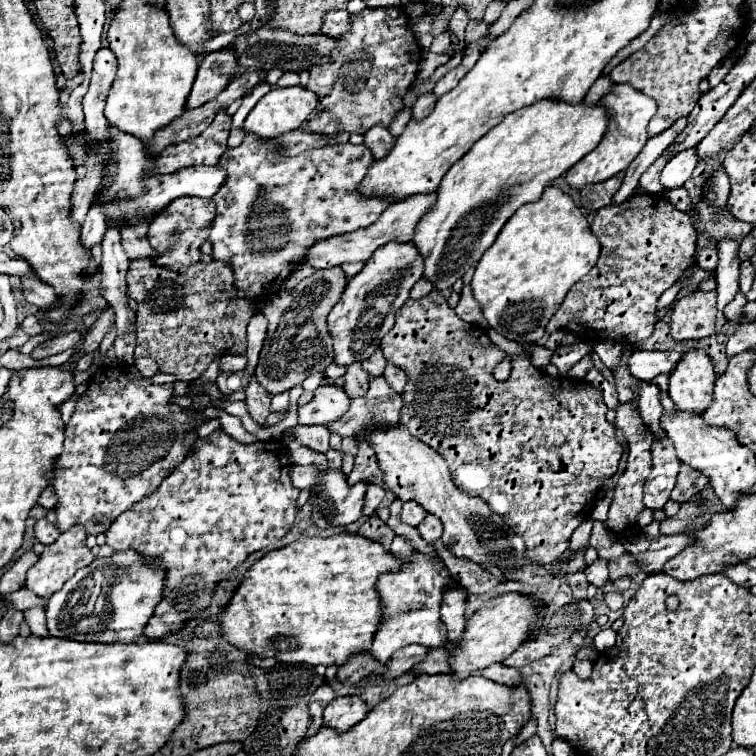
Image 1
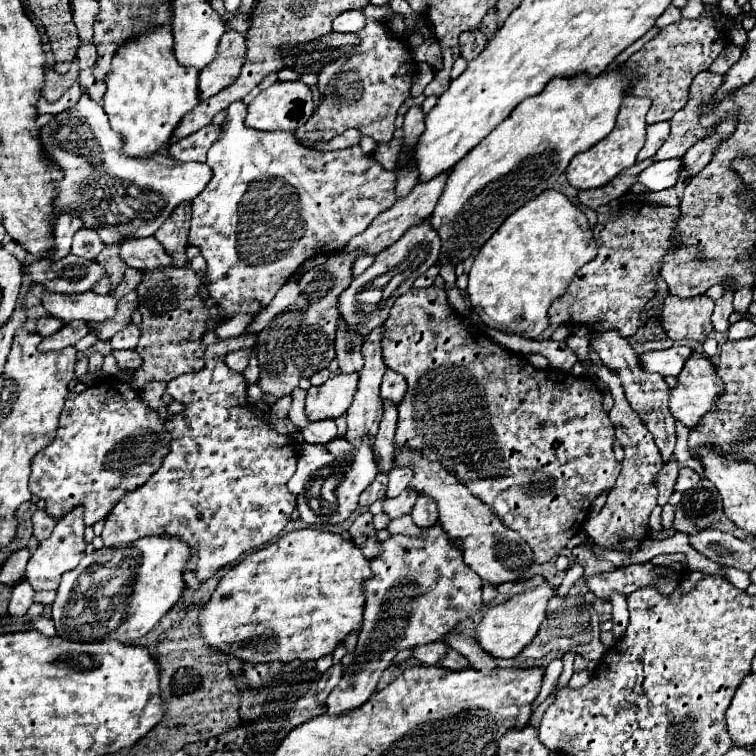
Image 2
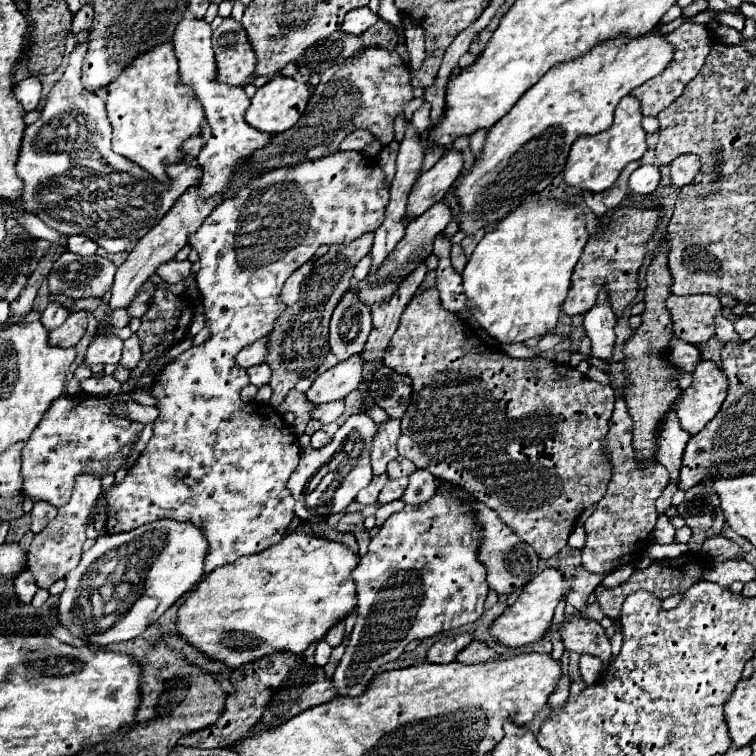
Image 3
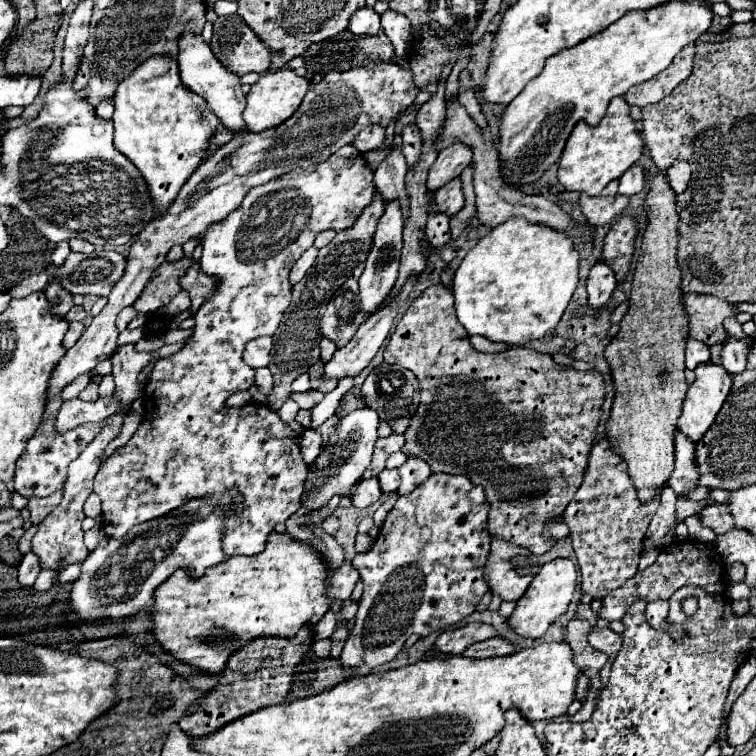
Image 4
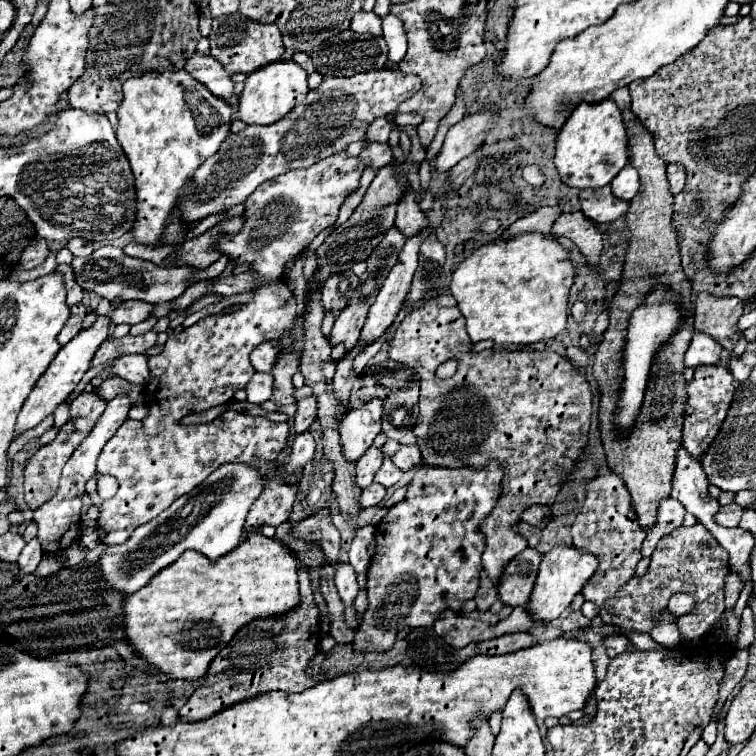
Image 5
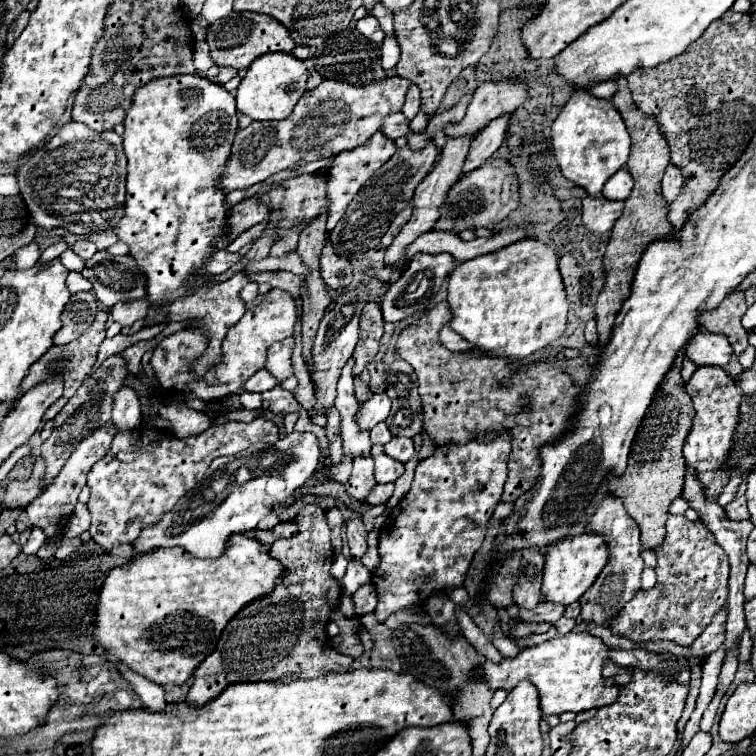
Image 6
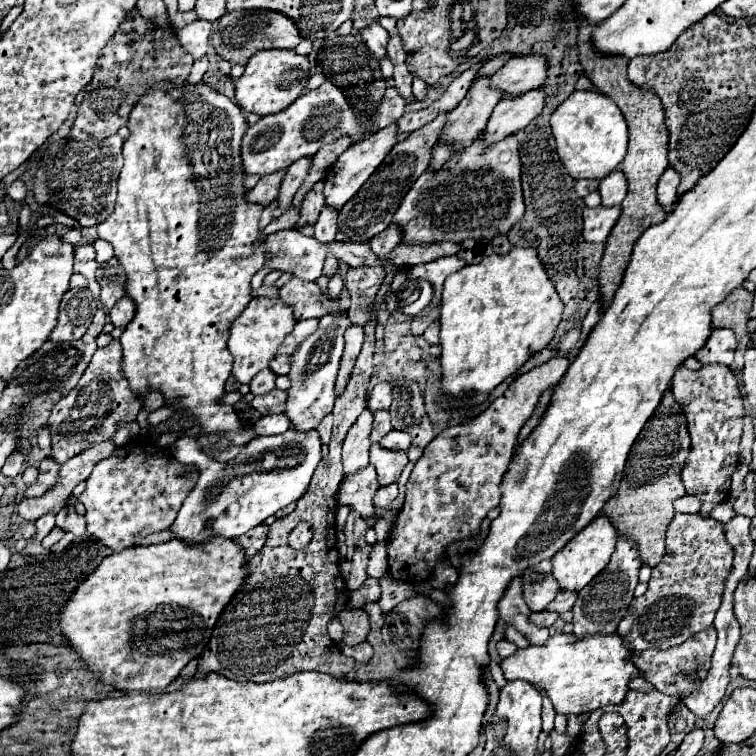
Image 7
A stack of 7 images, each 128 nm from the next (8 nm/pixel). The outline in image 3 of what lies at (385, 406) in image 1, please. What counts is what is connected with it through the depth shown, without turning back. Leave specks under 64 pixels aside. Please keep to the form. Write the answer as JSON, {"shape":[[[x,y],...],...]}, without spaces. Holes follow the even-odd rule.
{"shape":[[[388,420],[382,428],[378,428],[372,444],[372,468],[374,474],[384,474],[386,464],[398,456],[396,442],[400,438],[400,420]]]}

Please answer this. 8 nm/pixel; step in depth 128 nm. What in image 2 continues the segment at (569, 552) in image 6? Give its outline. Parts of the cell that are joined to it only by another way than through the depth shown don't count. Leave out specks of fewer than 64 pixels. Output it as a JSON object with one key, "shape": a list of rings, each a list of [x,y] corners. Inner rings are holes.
{"shape":[[[542,582],[540,586],[526,590],[522,594],[516,594],[498,606],[490,606],[486,616],[476,628],[476,640],[480,642],[482,650],[500,658],[518,656],[534,640],[540,624],[546,618],[546,606],[552,596],[554,596],[554,588],[548,582]]]}

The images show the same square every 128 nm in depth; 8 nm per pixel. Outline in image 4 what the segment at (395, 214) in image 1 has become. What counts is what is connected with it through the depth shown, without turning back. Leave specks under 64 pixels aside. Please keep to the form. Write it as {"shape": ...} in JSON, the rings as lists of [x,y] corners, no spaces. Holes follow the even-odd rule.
{"shape":[[[454,142],[452,146],[440,150],[434,166],[430,168],[426,186],[428,186],[430,190],[436,190],[436,188],[444,186],[448,180],[460,176],[460,172],[462,172],[470,162],[472,162],[472,148],[468,148],[468,144]]]}

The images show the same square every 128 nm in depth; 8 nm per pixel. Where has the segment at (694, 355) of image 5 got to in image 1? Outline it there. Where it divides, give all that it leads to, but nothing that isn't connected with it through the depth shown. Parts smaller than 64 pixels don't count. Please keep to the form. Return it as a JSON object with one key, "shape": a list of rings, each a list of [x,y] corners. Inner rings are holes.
{"shape":[[[634,350],[632,360],[628,360],[628,368],[632,372],[632,376],[640,378],[640,380],[652,380],[658,374],[670,374],[678,362],[680,362],[682,354],[680,352],[642,352],[642,350]]]}

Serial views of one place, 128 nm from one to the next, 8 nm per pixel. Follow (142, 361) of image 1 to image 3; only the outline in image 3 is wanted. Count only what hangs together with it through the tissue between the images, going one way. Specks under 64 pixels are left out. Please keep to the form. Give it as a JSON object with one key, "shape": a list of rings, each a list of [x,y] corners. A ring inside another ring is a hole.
{"shape":[[[100,322],[96,334],[92,336],[88,350],[84,354],[82,364],[92,368],[94,364],[118,364],[122,352],[122,340],[110,334],[112,326],[108,322]]]}

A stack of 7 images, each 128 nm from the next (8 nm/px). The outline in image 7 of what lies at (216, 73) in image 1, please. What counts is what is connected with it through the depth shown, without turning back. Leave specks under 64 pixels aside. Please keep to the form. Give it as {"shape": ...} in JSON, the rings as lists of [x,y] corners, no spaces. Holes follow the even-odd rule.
{"shape":[[[236,10],[236,12],[228,12],[218,20],[216,30],[212,34],[212,44],[218,52],[218,56],[222,56],[224,60],[228,60],[232,64],[242,64],[242,66],[258,50],[296,48],[300,44],[300,40],[302,40],[302,34],[300,34],[296,22],[288,16],[284,16],[282,12],[274,12],[274,10]]]}

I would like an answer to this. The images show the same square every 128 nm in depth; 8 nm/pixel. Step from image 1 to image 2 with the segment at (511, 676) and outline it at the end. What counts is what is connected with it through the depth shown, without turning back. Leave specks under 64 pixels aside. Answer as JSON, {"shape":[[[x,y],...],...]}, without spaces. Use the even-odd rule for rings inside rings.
{"shape":[[[452,634],[452,636],[446,638],[446,642],[450,644],[450,648],[458,650],[460,654],[464,654],[464,656],[470,660],[472,668],[482,670],[482,672],[492,672],[492,670],[496,668],[496,662],[494,662],[478,644],[474,644],[472,640],[468,640],[468,638],[464,638],[464,636]]]}

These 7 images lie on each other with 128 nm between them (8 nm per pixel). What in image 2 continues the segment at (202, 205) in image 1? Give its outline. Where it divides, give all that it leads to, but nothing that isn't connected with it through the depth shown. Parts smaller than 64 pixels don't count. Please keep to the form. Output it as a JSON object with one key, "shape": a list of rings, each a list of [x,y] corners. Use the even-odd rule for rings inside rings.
{"shape":[[[184,202],[172,212],[172,216],[156,232],[156,240],[176,260],[176,266],[188,264],[184,252],[186,252],[186,246],[188,246],[186,236],[188,236],[188,220],[190,220],[190,216],[192,216],[190,202]]]}

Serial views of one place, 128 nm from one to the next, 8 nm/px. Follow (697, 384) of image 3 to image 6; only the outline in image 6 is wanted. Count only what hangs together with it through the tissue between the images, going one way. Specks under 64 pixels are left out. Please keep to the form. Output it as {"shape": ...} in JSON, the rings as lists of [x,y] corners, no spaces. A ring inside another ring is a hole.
{"shape":[[[700,366],[692,374],[692,378],[686,382],[684,388],[690,394],[694,410],[696,410],[692,430],[684,444],[686,468],[696,472],[696,478],[704,486],[706,498],[710,502],[718,502],[718,496],[722,494],[724,486],[730,480],[728,456],[730,456],[730,448],[734,444],[734,434],[736,434],[738,422],[740,422],[742,394],[740,394],[736,382],[728,376],[728,372],[718,366]]]}

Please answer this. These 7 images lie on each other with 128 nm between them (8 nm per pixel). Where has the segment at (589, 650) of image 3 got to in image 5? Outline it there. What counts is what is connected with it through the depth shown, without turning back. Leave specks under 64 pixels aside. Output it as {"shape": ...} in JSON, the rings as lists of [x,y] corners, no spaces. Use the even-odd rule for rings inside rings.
{"shape":[[[618,634],[618,636],[606,636],[606,650],[608,650],[608,656],[614,658],[618,656],[620,652],[626,652],[632,648],[632,642],[624,636],[624,634]]]}

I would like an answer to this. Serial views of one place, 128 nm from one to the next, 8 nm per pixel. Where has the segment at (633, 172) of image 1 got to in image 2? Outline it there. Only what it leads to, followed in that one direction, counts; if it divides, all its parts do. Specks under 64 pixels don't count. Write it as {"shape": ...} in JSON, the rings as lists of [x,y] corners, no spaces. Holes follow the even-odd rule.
{"shape":[[[668,122],[650,124],[650,126],[646,128],[646,144],[644,144],[644,148],[640,150],[638,162],[654,156],[656,150],[658,150],[658,148],[664,144],[664,140],[668,138],[668,132],[670,132],[670,124],[668,124]]]}

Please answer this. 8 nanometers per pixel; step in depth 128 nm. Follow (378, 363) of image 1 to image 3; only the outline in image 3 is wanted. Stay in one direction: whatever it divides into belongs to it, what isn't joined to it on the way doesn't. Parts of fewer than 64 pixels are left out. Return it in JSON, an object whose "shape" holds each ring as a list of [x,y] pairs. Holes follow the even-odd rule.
{"shape":[[[418,264],[418,268],[412,272],[412,276],[408,274],[400,284],[398,284],[398,292],[392,294],[392,298],[384,304],[372,304],[370,306],[370,314],[372,314],[372,322],[374,328],[370,332],[370,338],[366,342],[366,376],[364,382],[368,382],[372,378],[372,370],[376,366],[378,360],[382,360],[384,348],[388,346],[388,340],[392,338],[392,334],[398,328],[398,318],[402,314],[402,310],[406,308],[406,304],[410,302],[410,298],[414,296],[416,288],[420,286],[420,282],[424,280],[428,268],[426,264]]]}

